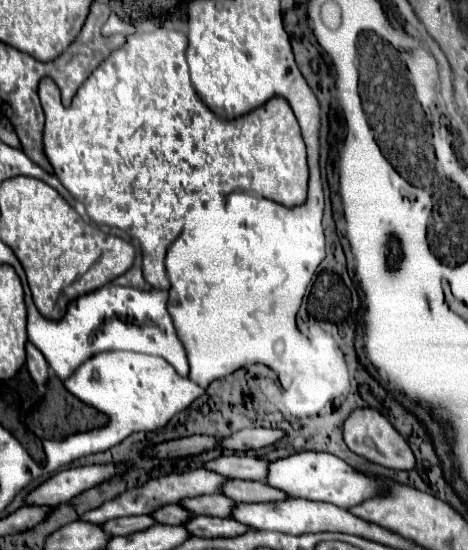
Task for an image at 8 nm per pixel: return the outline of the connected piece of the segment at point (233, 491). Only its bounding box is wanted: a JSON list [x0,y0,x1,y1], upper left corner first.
[222,480,288,502]

